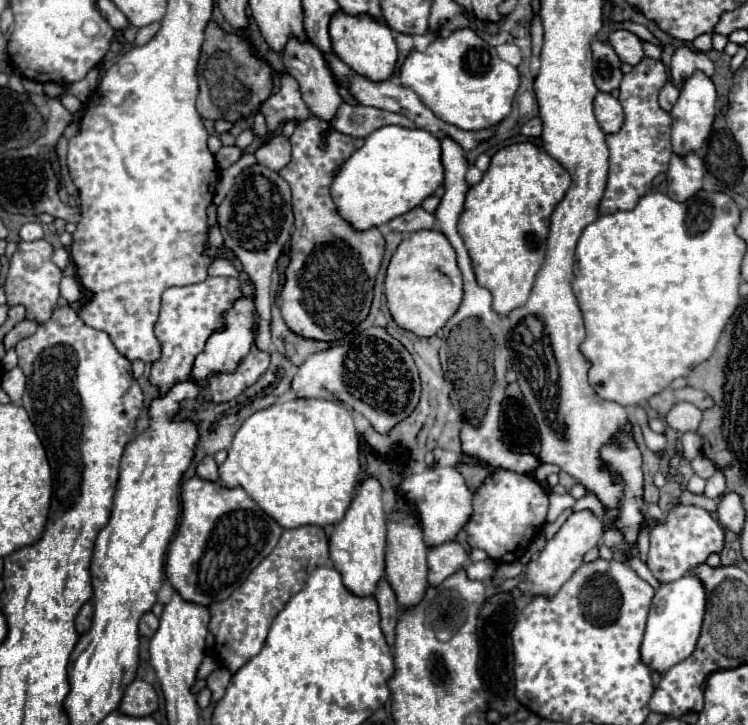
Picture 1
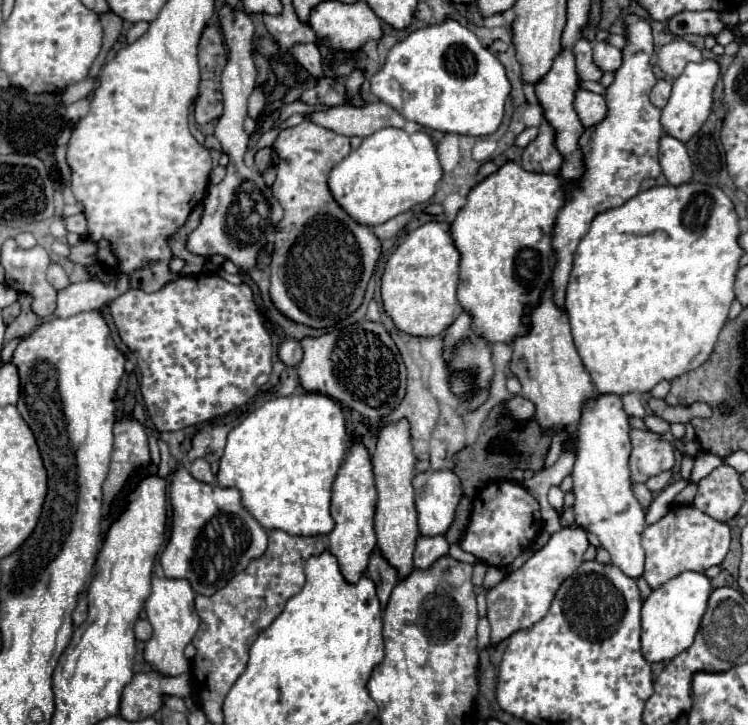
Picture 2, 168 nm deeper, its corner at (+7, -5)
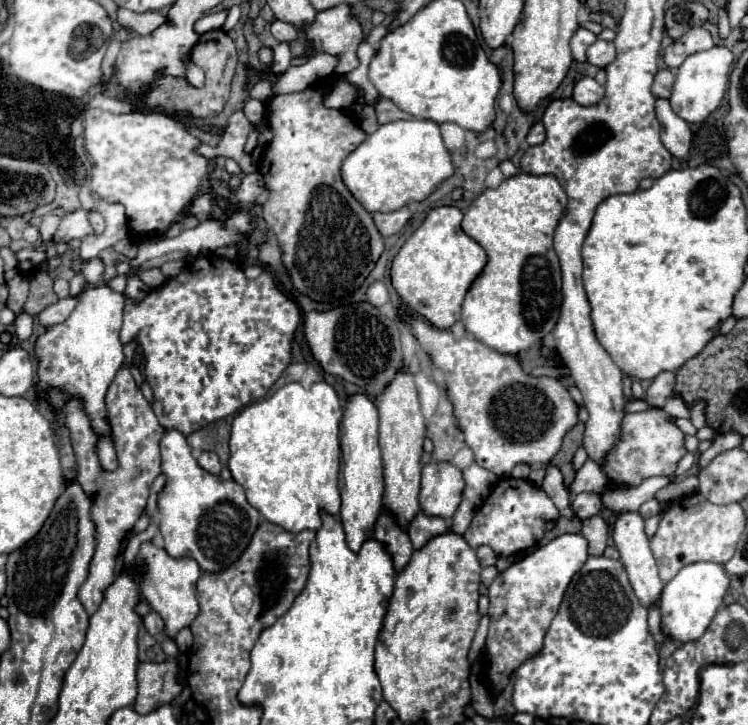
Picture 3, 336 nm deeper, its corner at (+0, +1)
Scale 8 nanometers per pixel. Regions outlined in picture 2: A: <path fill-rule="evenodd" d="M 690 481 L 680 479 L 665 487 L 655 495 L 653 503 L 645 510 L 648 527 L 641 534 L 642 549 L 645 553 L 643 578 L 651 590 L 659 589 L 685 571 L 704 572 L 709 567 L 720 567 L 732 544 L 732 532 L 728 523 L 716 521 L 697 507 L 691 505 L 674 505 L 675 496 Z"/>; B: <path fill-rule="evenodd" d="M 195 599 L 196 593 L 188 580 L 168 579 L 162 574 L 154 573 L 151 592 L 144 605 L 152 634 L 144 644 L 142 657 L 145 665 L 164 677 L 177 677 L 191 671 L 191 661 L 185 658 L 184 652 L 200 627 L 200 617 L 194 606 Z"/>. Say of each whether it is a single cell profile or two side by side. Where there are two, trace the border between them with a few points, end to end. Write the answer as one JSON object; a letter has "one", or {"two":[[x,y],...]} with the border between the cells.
{"A":{"two":[[673,503],[655,522],[648,525]]},"B":"one"}

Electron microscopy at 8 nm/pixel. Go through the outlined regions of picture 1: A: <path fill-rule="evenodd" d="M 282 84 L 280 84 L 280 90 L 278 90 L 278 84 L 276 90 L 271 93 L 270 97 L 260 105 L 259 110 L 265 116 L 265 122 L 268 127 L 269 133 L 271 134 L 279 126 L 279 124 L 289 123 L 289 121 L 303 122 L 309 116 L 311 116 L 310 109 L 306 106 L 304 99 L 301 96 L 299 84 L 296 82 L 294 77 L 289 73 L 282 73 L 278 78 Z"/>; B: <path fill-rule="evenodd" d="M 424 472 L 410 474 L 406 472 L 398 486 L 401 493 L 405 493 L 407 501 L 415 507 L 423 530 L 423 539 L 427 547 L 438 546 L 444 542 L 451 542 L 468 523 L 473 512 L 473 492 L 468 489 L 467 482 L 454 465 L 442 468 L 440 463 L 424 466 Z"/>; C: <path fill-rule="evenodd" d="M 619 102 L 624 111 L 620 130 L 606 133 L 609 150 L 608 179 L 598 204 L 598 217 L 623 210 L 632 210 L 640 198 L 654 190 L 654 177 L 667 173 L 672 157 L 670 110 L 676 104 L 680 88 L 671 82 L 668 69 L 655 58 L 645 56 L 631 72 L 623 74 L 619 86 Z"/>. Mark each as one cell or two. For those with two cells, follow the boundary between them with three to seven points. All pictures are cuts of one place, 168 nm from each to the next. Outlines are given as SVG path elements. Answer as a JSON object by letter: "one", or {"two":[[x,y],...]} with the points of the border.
{"A":"one","B":"one","C":{"two":[[669,80],[659,90],[657,96],[658,104],[668,113]]}}

